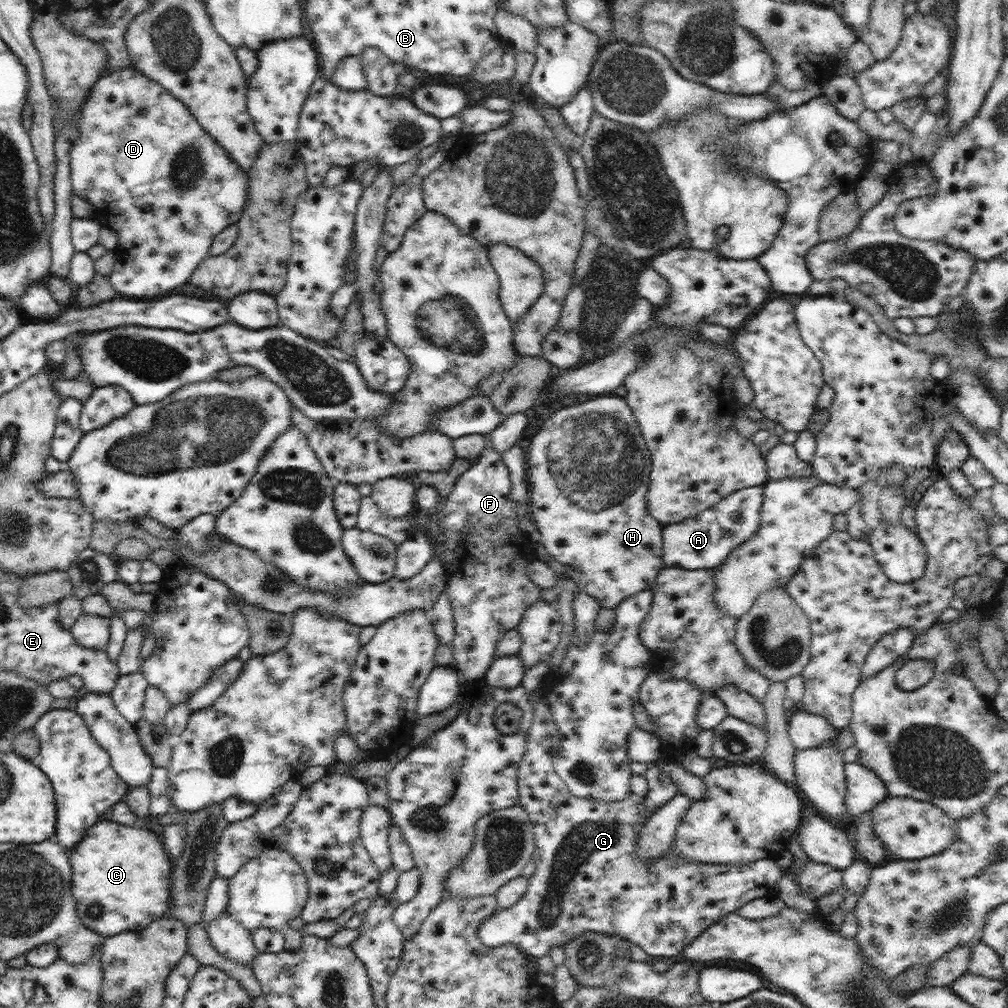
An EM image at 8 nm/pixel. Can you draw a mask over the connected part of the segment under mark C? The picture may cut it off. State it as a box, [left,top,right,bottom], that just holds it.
[70,817,172,938]

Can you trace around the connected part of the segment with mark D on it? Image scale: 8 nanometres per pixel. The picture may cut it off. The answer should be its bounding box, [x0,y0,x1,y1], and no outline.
[70,67,249,298]

